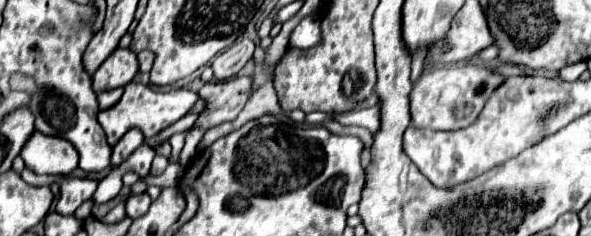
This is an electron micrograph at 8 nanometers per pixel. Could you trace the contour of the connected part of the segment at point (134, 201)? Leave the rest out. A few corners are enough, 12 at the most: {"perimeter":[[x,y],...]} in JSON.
{"perimeter":[[146,193],[126,199],[128,217],[144,215],[152,199]]}

